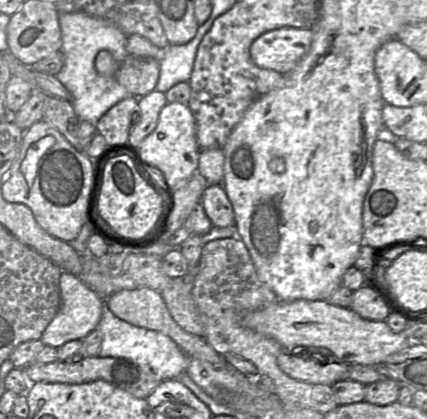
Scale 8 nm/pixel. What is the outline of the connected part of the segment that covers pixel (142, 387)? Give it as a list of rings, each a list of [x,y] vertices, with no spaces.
[[[86,357],[77,363],[58,360],[49,364],[31,364],[23,369],[25,369],[31,383],[82,384],[104,380],[141,399],[147,399],[155,388],[163,381],[157,379],[153,374],[145,373],[139,365],[131,360],[113,357]]]

